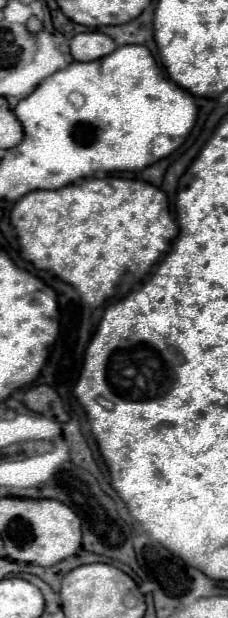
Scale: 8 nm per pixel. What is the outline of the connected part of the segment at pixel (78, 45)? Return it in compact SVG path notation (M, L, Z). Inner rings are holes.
M100 31L78 33L70 41L70 53L76 61L96 61L104 55L110 55L114 49L116 49L114 39Z

